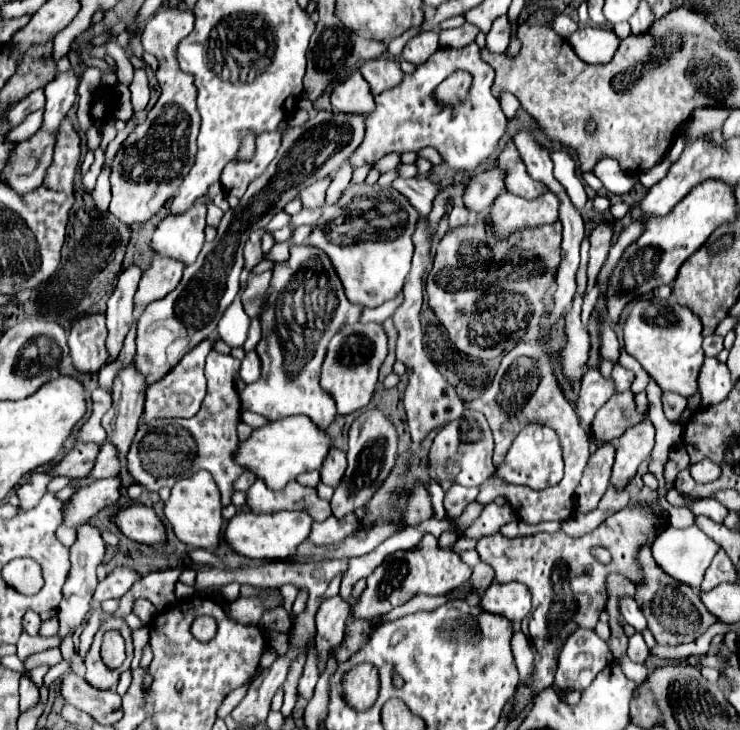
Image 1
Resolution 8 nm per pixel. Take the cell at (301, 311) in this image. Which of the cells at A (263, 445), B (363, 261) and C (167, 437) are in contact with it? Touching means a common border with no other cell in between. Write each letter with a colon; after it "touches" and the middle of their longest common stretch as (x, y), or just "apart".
A: touches (300, 414)
B: touches (335, 272)
C: touches (239, 400)

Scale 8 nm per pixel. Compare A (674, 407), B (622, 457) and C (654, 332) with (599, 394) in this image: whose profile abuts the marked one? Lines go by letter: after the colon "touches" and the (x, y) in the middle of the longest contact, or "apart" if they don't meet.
A: apart
B: apart
C: apart

